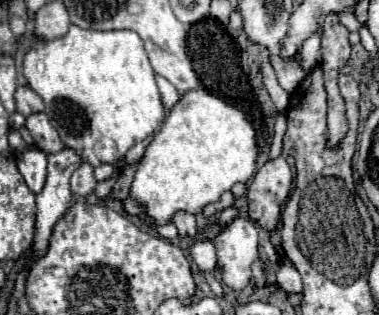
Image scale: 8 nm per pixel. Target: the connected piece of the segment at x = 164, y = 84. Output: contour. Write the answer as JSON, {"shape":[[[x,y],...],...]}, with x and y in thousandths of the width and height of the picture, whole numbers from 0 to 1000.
{"shape":[[[412,244],[412,257],[417,257],[417,283],[422,283],[422,302],[427,302],[433,346],[438,346],[438,359],[449,359],[449,346],[470,327],[475,295],[470,295],[470,283],[459,283],[459,270],[449,270],[449,257],[438,257],[433,244]]]}

